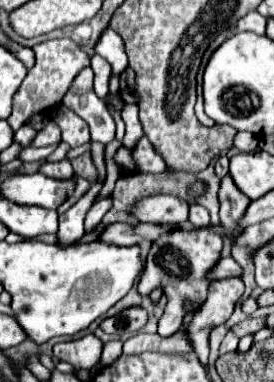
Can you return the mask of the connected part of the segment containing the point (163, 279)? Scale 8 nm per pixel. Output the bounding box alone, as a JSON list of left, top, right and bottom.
[139,226,223,336]

